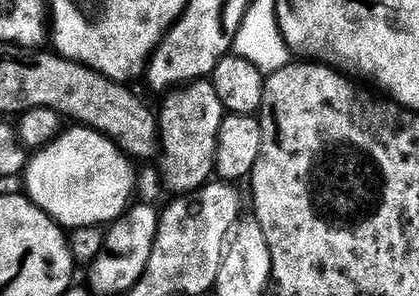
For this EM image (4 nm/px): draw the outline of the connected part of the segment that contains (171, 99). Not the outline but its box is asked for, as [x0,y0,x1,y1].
[157,79,225,194]

